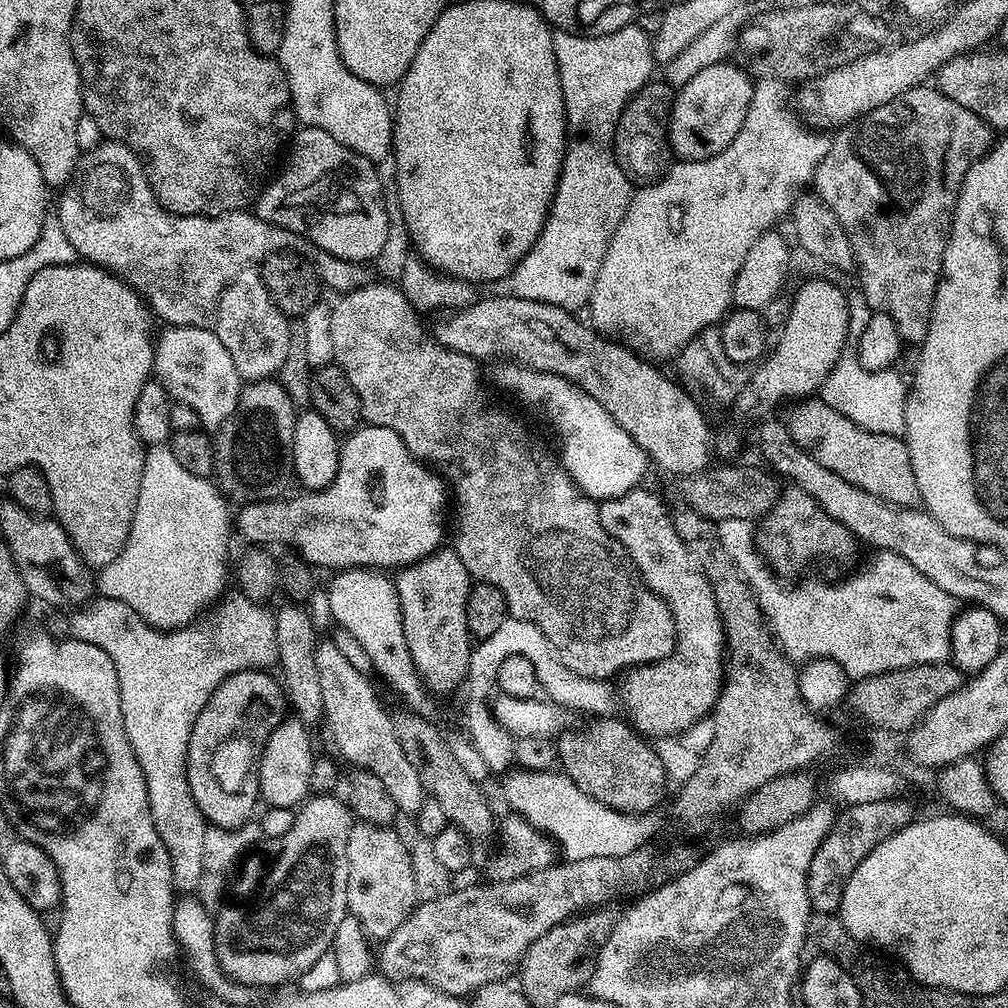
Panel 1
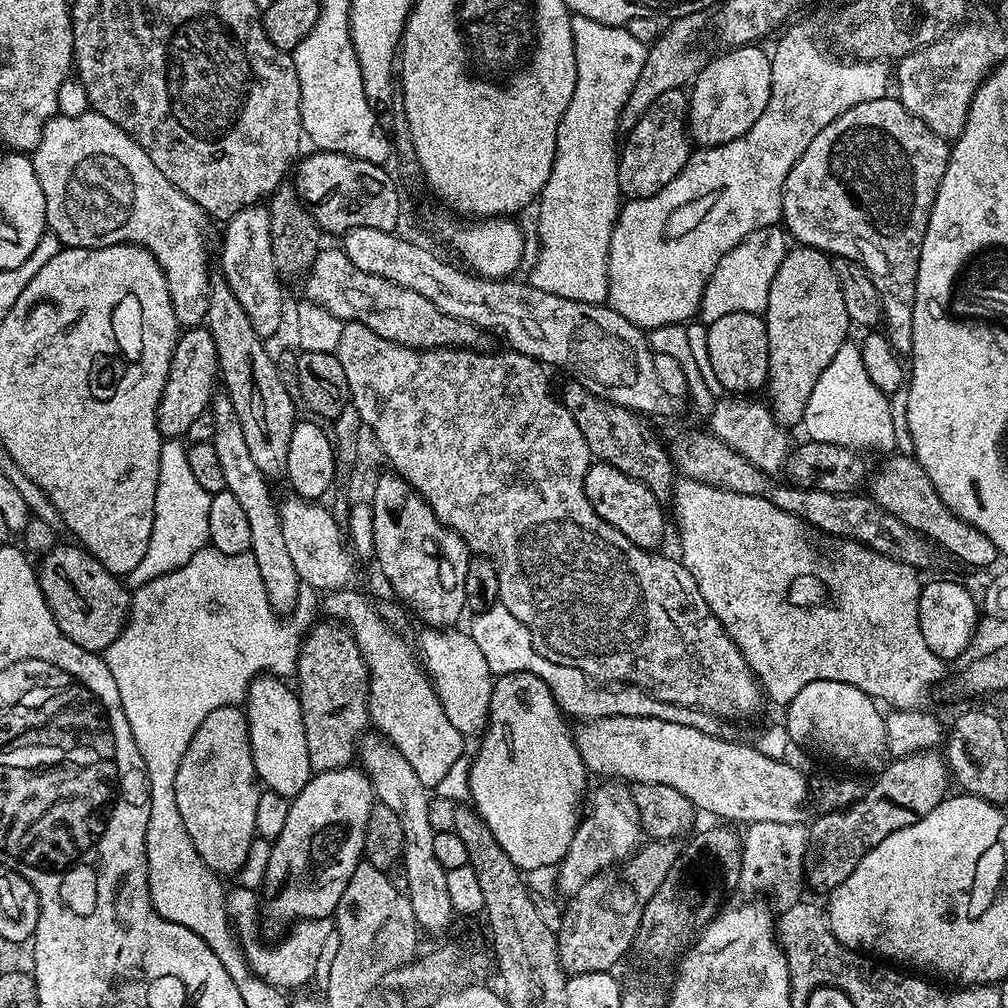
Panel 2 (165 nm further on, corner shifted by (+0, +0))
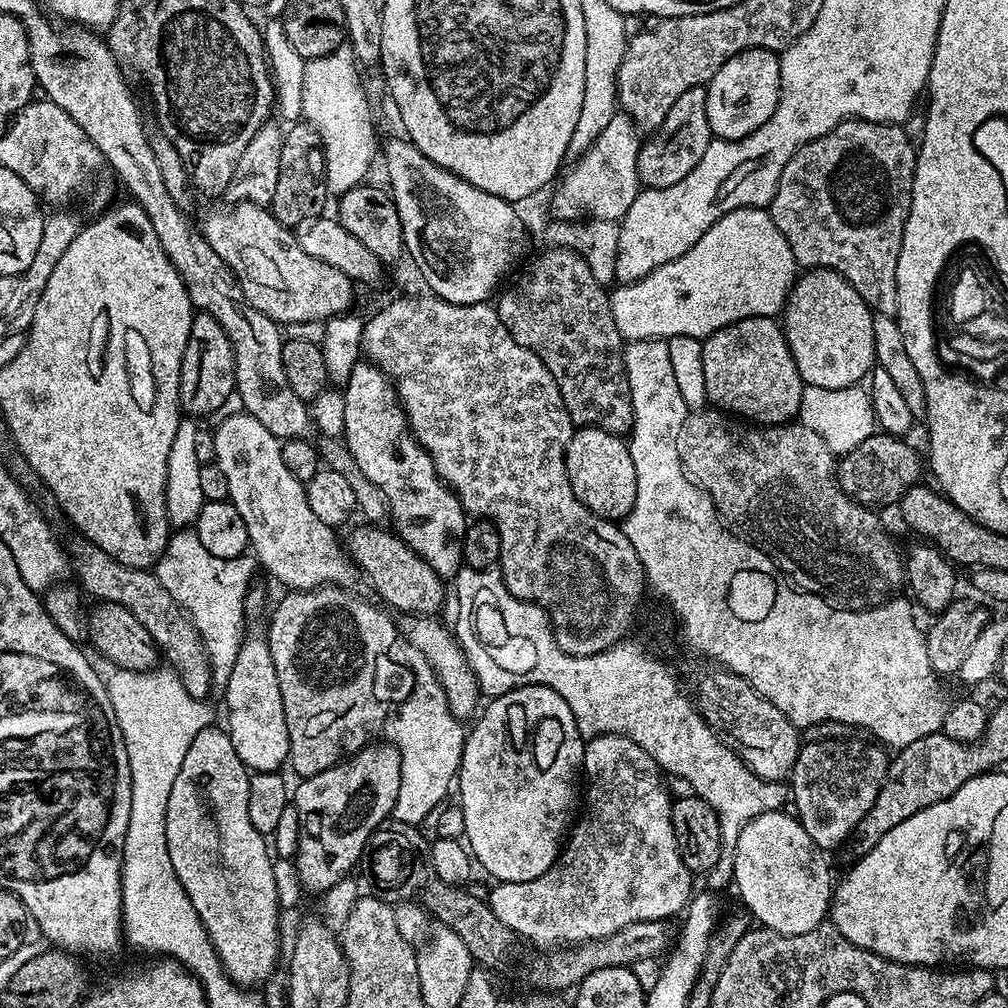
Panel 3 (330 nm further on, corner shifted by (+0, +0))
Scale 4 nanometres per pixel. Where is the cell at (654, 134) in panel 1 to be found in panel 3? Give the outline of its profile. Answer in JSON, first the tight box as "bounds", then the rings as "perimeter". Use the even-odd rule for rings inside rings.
{"bounds":[638,86,714,188],"perimeter":[[[701,86],[686,90],[674,106],[670,106],[670,114],[666,114],[662,126],[651,133],[641,143],[638,154],[638,178],[644,188],[665,188],[674,186],[674,182],[682,182],[698,161],[702,154],[706,154],[706,146],[714,139],[710,130],[710,122],[706,118],[707,87]]]}

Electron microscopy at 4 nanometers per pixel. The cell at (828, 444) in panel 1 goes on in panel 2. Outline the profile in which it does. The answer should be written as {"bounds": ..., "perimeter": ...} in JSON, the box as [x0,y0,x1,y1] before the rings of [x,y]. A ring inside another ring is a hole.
{"bounds":[870,454,990,568],"perimeter":[[[892,454],[885,460],[888,461],[870,476],[870,482],[872,478],[870,496],[877,506],[884,508],[910,530],[920,533],[937,549],[940,547],[942,551],[949,552],[954,559],[961,560],[972,568],[986,567],[988,552],[990,553],[986,534],[982,534],[947,508],[934,490],[934,482],[930,482],[930,474],[926,474],[926,470],[917,462],[915,455]]]}

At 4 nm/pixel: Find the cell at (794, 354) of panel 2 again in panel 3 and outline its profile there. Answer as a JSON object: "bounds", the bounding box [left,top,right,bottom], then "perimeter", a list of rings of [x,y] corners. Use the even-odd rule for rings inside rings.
{"bounds":[782,268,876,390],"perimeter":[[[809,268],[797,275],[784,306],[782,327],[803,383],[830,390],[857,387],[876,364],[873,318],[868,303],[833,268]]]}

